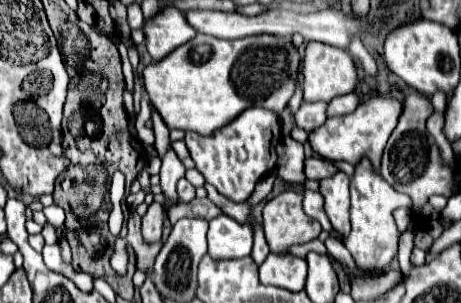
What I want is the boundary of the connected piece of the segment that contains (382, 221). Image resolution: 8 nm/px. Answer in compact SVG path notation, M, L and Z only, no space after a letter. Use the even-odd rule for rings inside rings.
M361 159L359 167L355 167L355 175L351 177L351 227L353 229L345 243L359 269L363 271L385 269L391 263L391 259L397 255L401 233L395 225L391 211L402 205L410 205L412 209L411 199L403 193L397 193L381 175L373 171L367 159Z

